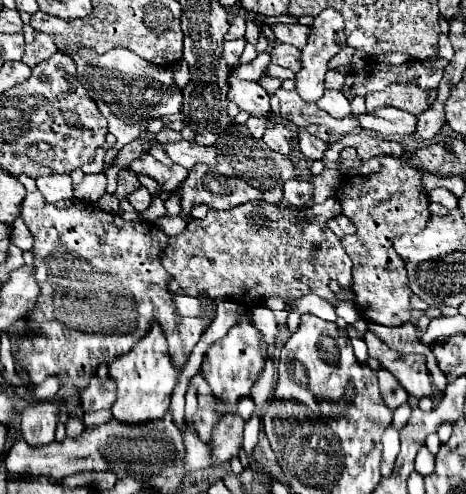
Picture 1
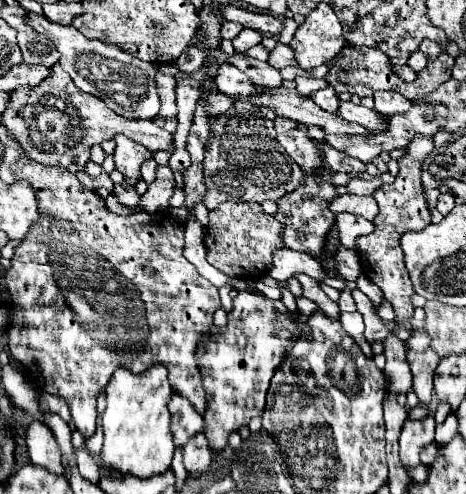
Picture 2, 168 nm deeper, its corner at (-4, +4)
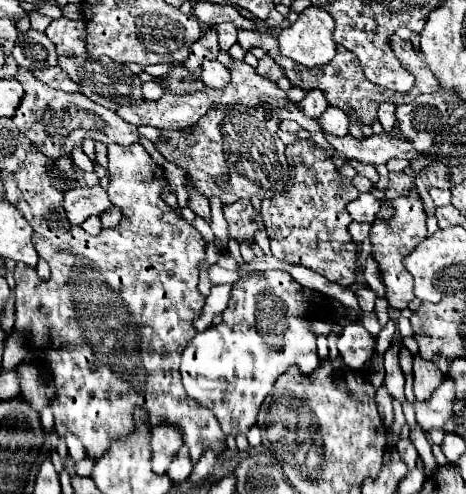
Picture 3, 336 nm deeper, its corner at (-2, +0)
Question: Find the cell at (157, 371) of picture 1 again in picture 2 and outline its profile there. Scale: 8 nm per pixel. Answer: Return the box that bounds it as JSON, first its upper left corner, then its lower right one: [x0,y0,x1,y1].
[101,366,173,478]

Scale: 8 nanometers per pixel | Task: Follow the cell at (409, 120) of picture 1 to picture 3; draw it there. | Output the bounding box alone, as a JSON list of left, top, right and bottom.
[321,108,349,136]

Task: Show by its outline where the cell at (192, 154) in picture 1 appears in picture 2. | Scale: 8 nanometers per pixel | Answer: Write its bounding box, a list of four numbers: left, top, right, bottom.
[1,64,175,173]

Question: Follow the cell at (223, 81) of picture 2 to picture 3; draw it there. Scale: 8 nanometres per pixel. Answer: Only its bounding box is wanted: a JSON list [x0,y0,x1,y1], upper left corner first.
[201,60,231,90]

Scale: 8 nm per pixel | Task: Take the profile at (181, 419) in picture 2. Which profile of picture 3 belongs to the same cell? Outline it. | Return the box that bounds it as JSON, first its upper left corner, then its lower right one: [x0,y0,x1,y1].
[151,422,183,474]

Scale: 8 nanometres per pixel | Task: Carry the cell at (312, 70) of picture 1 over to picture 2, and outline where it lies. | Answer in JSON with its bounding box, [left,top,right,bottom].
[289,2,345,70]

